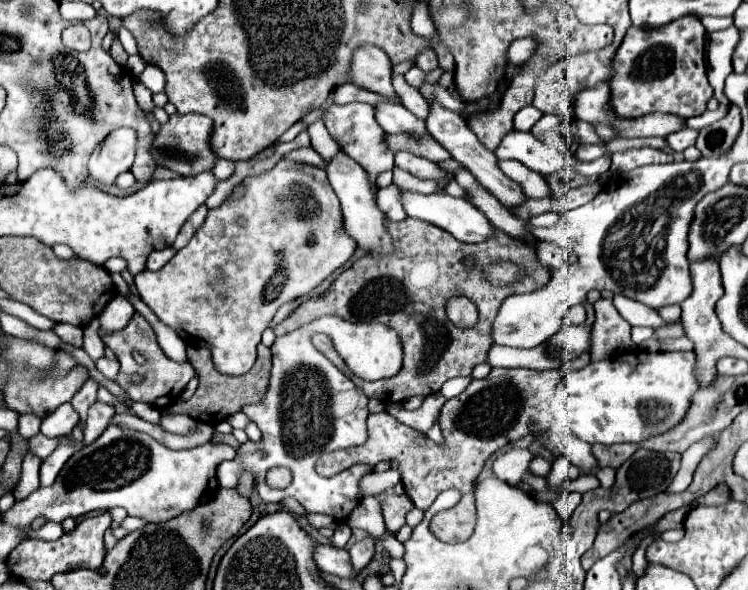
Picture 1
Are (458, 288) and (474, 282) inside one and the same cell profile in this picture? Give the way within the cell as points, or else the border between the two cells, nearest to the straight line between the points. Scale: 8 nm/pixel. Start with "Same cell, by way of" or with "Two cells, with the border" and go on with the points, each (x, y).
Same cell, by way of (466, 285)

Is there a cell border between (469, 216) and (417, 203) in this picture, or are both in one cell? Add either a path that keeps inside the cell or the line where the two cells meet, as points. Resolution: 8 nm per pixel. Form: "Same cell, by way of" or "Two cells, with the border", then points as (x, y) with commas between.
Same cell, by way of (443, 213)

